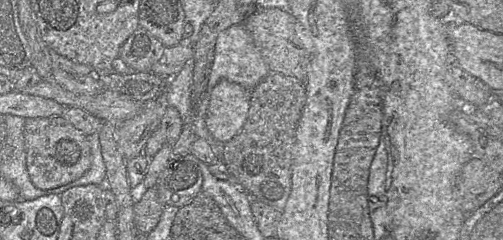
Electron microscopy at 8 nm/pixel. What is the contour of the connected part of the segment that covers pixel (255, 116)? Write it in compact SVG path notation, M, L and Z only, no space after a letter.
M270 72L264 79L262 79L257 86L249 92L249 102L250 107L247 115L247 119L240 130L240 132L234 136L231 140L224 143L223 153L221 156L221 160L226 165L227 170L230 174L230 180L235 182L238 186L240 186L244 191L248 193L252 200L258 200L263 202L264 204L279 210L283 211L287 200L289 198L291 192L291 166L292 166L292 157L293 157L293 149L296 142L296 131L297 126L301 117L302 110L304 108L306 102L306 91L304 83L298 80L295 77L291 77L288 75L283 75L276 72Z

